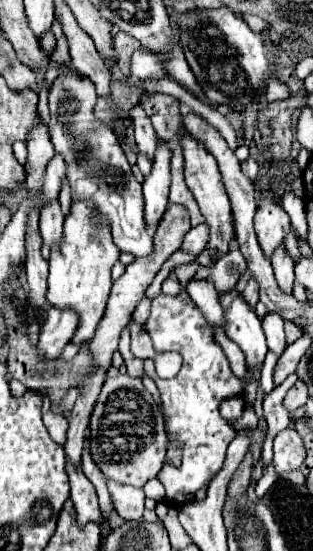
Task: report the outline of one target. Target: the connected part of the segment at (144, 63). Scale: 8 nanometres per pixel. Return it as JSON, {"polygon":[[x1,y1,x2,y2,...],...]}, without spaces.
{"polygon":[[145,48,137,50,133,54,129,82,137,82,137,80,145,80,145,78,163,78,163,76,167,76,167,72,163,68,163,58,165,56,169,56,169,54,153,54,153,52,145,52]]}

